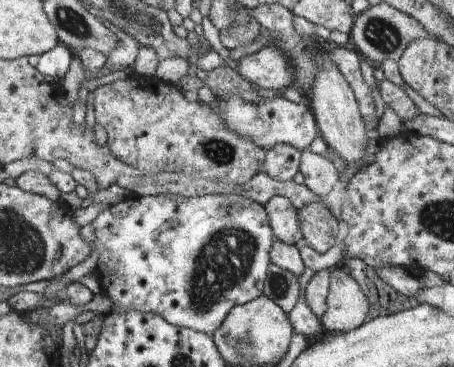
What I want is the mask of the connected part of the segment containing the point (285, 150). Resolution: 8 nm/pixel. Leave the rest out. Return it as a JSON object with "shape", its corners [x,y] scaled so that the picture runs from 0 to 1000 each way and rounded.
{"shape":[[[608,392],[590,409],[581,463],[608,490],[643,490],[656,469],[656,447],[661,447],[661,403],[643,392]]]}

